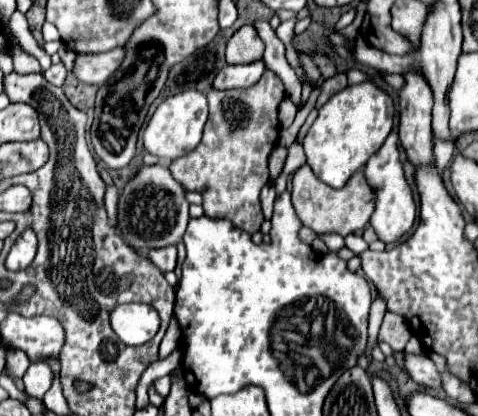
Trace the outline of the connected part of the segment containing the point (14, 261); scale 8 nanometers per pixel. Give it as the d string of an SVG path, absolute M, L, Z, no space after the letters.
M26 228L22 236L14 242L8 258L6 258L6 268L8 270L22 270L28 268L30 262L36 256L36 234L32 228Z

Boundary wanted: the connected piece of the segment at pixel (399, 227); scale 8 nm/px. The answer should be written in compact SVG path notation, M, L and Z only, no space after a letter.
M398 112L394 116L394 128L390 132L390 136L386 138L386 142L382 144L382 148L366 162L364 168L364 176L368 180L368 184L374 188L376 194L376 204L374 204L374 212L370 218L370 224L374 226L378 238L386 244L396 242L400 236L404 236L416 218L416 204L412 198L412 190L404 178L404 170L402 170L402 162L400 162L400 150L398 150Z

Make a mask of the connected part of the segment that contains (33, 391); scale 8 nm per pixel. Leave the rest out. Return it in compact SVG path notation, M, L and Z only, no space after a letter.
M44 362L30 364L28 372L24 374L24 390L28 392L28 396L38 398L38 400L44 398L44 394L52 386L52 382L54 382L54 372Z

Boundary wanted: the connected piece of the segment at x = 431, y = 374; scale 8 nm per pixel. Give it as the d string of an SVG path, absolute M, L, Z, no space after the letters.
M404 352L404 366L406 366L406 372L410 374L410 378L414 382L428 386L428 388L442 388L440 374L428 356Z

